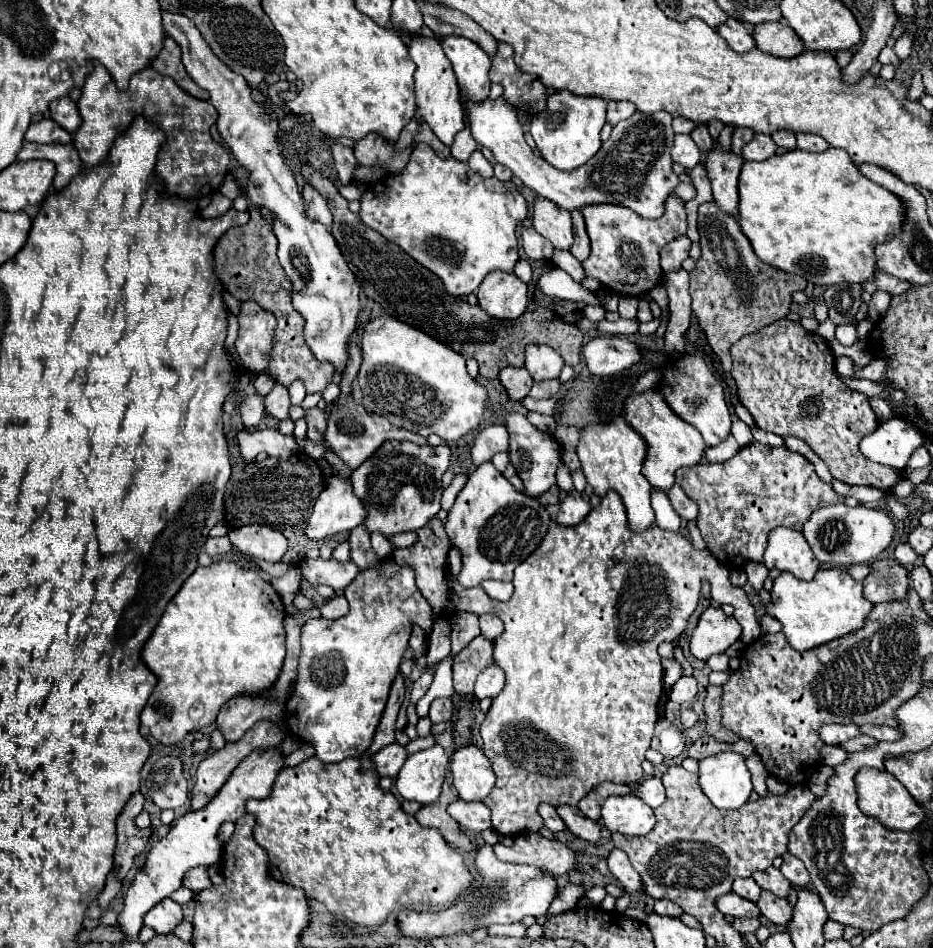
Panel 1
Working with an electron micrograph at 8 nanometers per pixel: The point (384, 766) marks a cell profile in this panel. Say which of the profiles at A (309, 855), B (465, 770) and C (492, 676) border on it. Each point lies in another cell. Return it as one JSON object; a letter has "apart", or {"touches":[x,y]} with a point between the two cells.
{"A":{"touches":[374,765]},"B":"apart","C":"apart"}

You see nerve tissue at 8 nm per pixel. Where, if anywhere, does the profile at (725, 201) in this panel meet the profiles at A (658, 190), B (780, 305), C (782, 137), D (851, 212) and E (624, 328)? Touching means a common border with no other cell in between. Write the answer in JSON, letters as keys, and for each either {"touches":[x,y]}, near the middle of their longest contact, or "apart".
{"A":"apart","B":{"touches":[723,211]},"C":"apart","D":{"touches":[737,190]},"E":"apart"}

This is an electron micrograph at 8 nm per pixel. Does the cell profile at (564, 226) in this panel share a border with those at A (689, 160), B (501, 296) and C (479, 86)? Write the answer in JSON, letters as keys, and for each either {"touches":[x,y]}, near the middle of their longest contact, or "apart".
{"A":"apart","B":"apart","C":"apart"}

